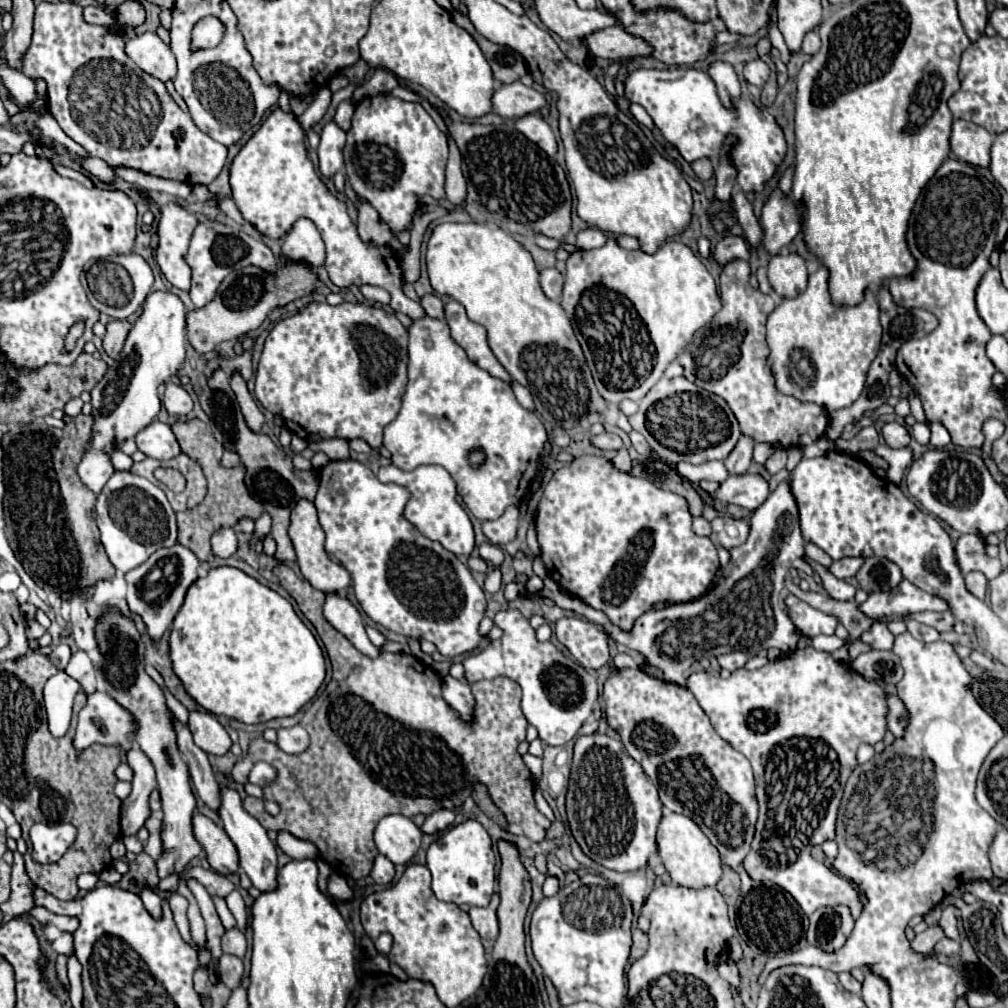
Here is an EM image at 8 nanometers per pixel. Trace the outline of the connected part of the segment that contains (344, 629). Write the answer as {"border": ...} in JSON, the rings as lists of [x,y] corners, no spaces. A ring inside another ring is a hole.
{"border":[[[327,594],[325,604],[323,604],[323,614],[325,614],[327,622],[335,630],[339,630],[347,640],[351,640],[351,644],[359,652],[363,652],[371,658],[375,658],[379,654],[379,648],[373,646],[365,634],[361,614],[343,594]]]}

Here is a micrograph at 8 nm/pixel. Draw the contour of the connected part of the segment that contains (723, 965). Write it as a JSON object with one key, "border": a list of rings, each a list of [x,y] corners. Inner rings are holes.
{"border":[[[728,959],[726,962],[719,961],[717,967],[720,976],[734,985],[740,994],[740,976],[736,964],[732,960]]]}

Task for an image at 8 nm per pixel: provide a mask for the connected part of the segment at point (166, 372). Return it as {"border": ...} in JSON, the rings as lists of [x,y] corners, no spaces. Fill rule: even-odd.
{"border":[[[151,292],[145,300],[145,310],[141,318],[133,324],[121,358],[105,372],[105,376],[91,390],[93,406],[93,430],[91,440],[83,452],[77,466],[81,482],[95,494],[107,484],[115,468],[111,464],[111,454],[121,448],[129,438],[135,438],[139,430],[145,430],[159,414],[159,384],[171,380],[185,360],[185,306],[171,292]]]}

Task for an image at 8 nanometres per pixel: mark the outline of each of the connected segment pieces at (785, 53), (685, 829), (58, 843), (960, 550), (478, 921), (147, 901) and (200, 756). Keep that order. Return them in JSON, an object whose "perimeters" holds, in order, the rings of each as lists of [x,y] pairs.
{"perimeters":[[[[776,23],[771,25],[768,34],[772,47],[779,50],[781,60],[787,65],[790,59],[789,50]]],[[[675,812],[663,814],[663,820],[657,828],[657,848],[667,872],[679,886],[703,888],[703,886],[715,886],[719,882],[723,866],[719,852],[691,818]]],[[[35,824],[29,830],[31,842],[33,842],[33,860],[41,864],[53,864],[57,862],[75,842],[75,828],[71,824],[59,824],[59,826],[47,826],[47,824]]],[[[965,534],[955,544],[957,562],[963,570],[963,574],[969,574],[973,570],[983,572],[989,580],[997,578],[1001,574],[999,558],[991,558],[985,552],[985,540],[977,534]]],[[[493,894],[489,906],[485,906],[485,908],[471,908],[471,910],[469,910],[473,928],[479,932],[479,936],[481,936],[483,940],[495,940],[497,934],[499,934],[497,906],[499,906],[499,896]]],[[[141,888],[139,896],[141,896],[145,908],[149,910],[149,914],[155,916],[155,918],[159,918],[161,916],[161,898],[157,896],[157,892],[151,890],[151,888]]],[[[175,720],[175,730],[177,730],[179,750],[181,750],[183,758],[189,764],[193,786],[195,786],[199,798],[211,810],[217,810],[217,806],[221,804],[221,800],[219,800],[219,782],[217,782],[215,774],[213,774],[213,768],[211,768],[211,764],[207,760],[207,754],[199,746],[195,746],[189,728],[183,726],[179,720]]]]}

